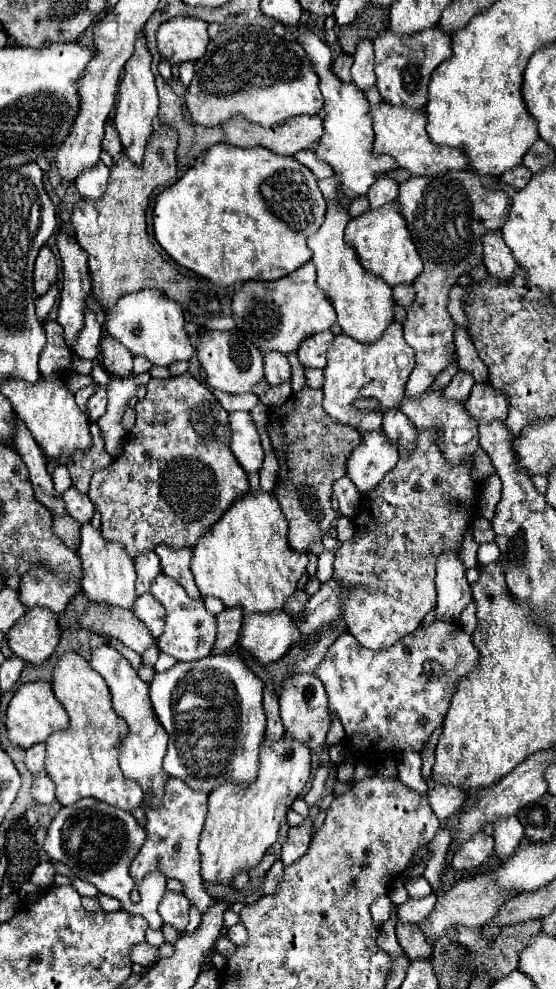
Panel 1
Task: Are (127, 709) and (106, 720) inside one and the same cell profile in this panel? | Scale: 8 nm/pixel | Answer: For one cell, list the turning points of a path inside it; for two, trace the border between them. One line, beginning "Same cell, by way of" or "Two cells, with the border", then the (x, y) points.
Two cells, with the border (91, 667), (106, 681), (112, 695), (114, 710), (128, 727), (128, 733), (122, 742), (119, 757), (119, 765), (123, 772)

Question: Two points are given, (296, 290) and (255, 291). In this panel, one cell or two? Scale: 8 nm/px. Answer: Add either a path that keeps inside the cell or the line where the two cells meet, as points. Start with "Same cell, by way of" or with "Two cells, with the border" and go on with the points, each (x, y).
Same cell, by way of (267, 297)

